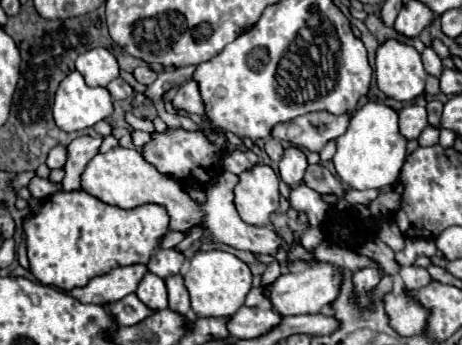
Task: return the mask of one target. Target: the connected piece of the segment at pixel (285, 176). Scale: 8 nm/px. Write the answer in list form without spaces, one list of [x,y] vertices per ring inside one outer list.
[[[288,147],[280,161],[280,177],[284,183],[294,187],[304,179],[306,167],[308,167],[306,155],[298,147]]]

